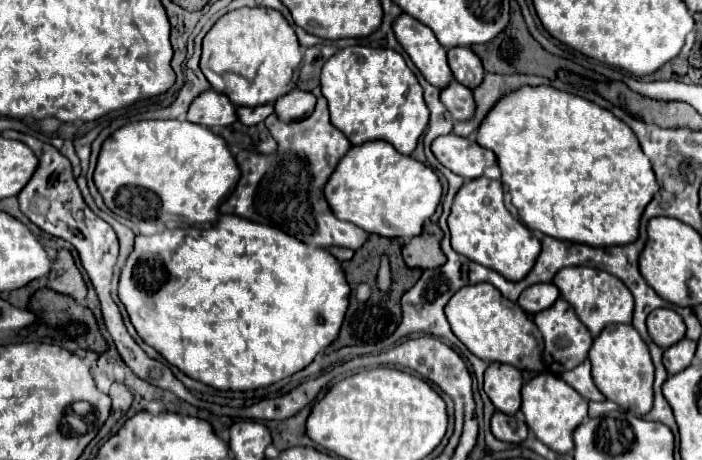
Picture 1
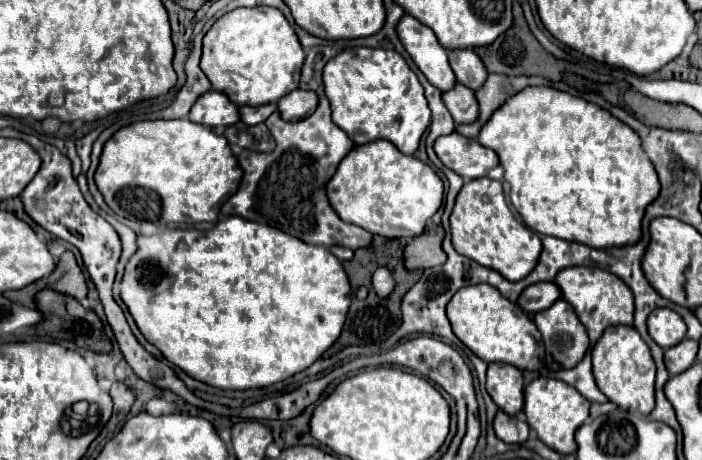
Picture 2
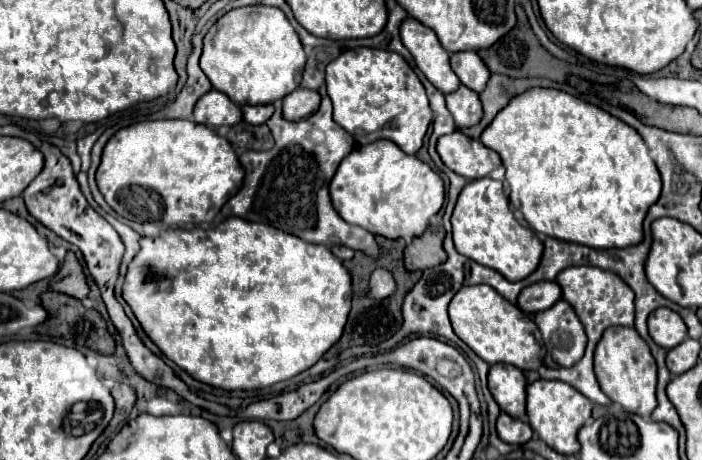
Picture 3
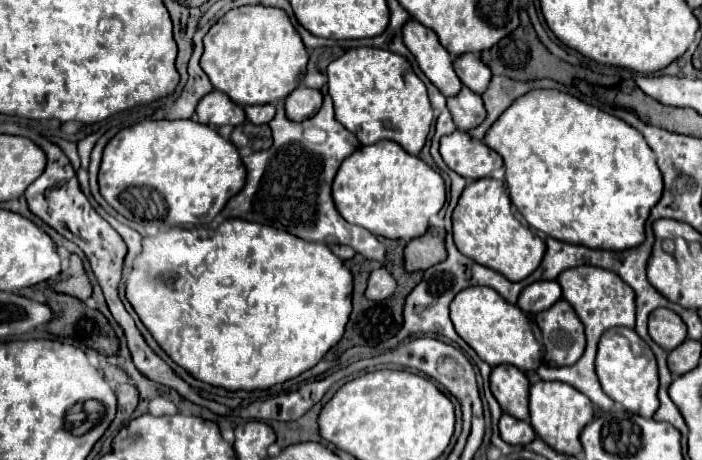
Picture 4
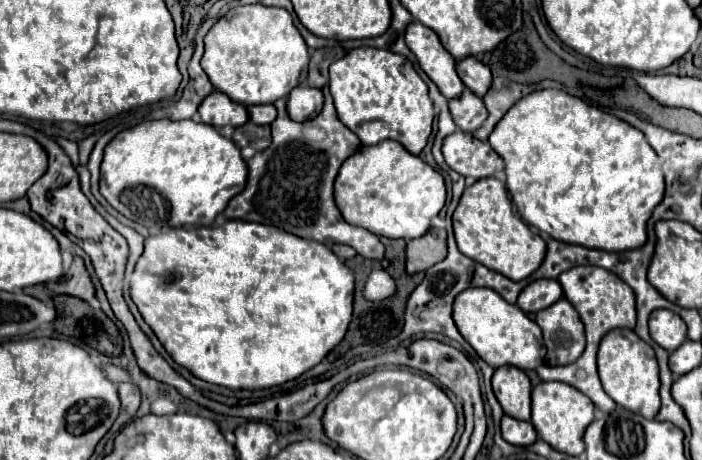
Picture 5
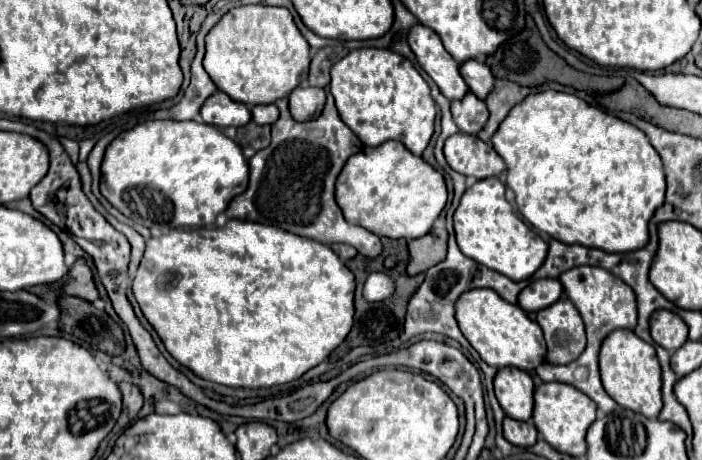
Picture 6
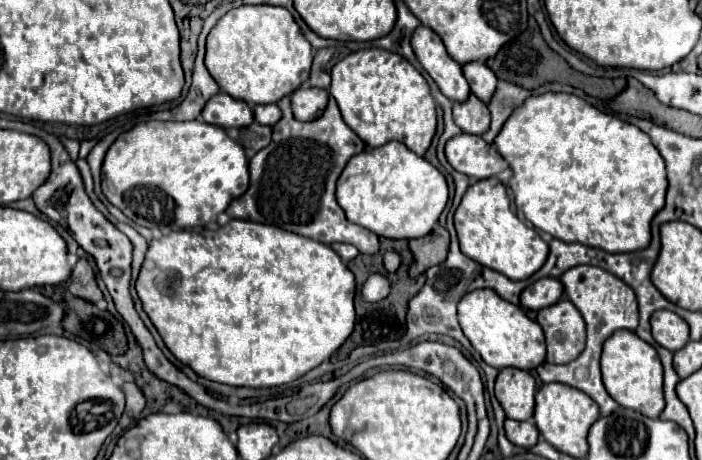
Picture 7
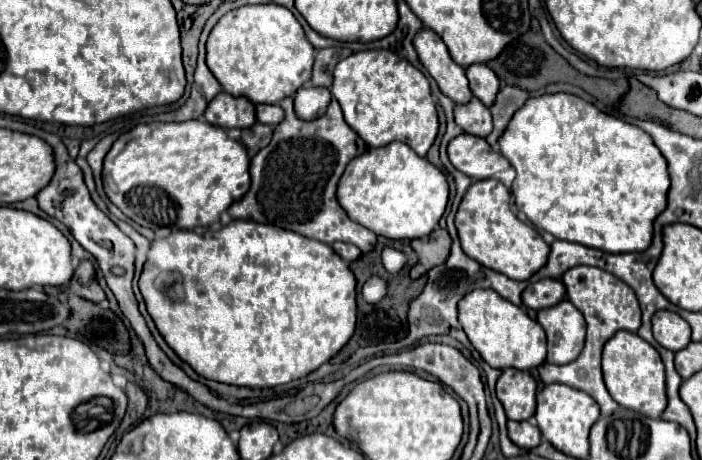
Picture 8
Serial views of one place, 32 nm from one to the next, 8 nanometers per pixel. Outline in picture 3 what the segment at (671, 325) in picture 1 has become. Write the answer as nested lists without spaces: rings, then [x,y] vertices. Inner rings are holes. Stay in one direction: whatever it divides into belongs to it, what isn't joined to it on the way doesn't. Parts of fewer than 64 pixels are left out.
[[[656,308],[656,312],[648,316],[648,330],[652,340],[664,350],[678,346],[686,338],[684,320],[670,308]]]

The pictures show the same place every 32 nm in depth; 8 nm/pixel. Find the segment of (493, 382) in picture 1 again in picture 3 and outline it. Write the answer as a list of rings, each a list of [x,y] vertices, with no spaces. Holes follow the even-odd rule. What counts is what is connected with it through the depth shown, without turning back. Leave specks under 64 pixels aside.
[[[492,364],[488,390],[502,412],[510,416],[522,416],[526,412],[526,378],[516,366]]]

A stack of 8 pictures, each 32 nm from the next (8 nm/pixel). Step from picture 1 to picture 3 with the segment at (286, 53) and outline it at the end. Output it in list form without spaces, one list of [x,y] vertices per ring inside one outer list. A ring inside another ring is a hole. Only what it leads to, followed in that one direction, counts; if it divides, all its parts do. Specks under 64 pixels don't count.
[[[246,6],[226,12],[204,36],[200,68],[212,86],[238,106],[272,104],[298,88],[306,64],[300,38],[284,12],[270,6]]]

